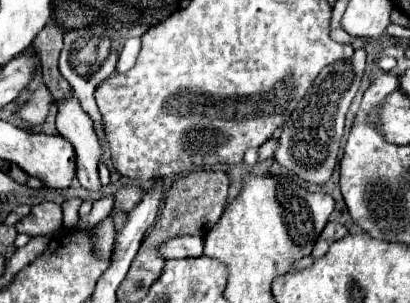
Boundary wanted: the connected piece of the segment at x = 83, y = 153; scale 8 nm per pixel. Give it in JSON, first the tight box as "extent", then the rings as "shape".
{"extent":[56,90,102,190],"shape":[[[72,90],[62,100],[58,100],[56,106],[58,106],[56,128],[58,134],[64,136],[74,146],[76,176],[82,188],[100,190],[102,184],[98,180],[98,162],[102,156],[102,146],[96,138],[92,118],[82,110]]]}

